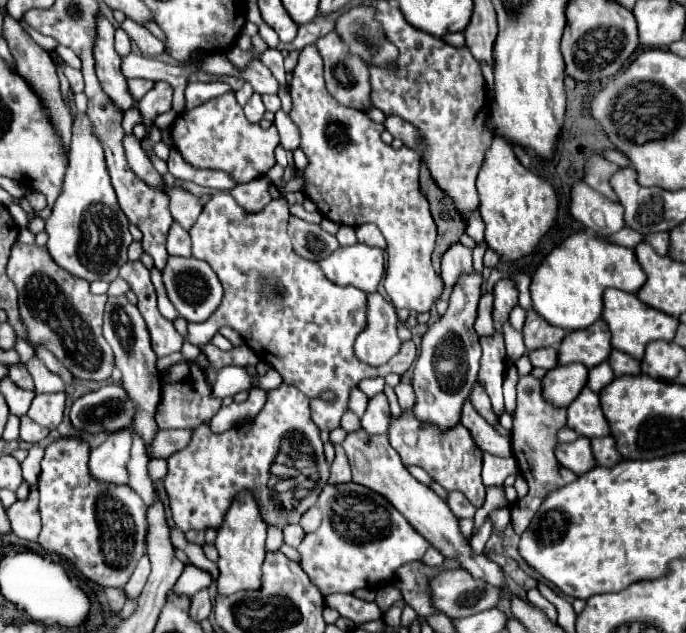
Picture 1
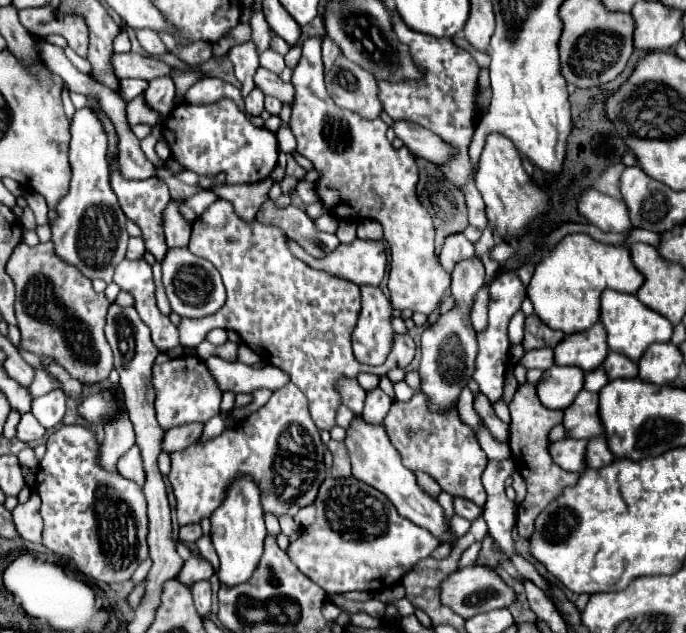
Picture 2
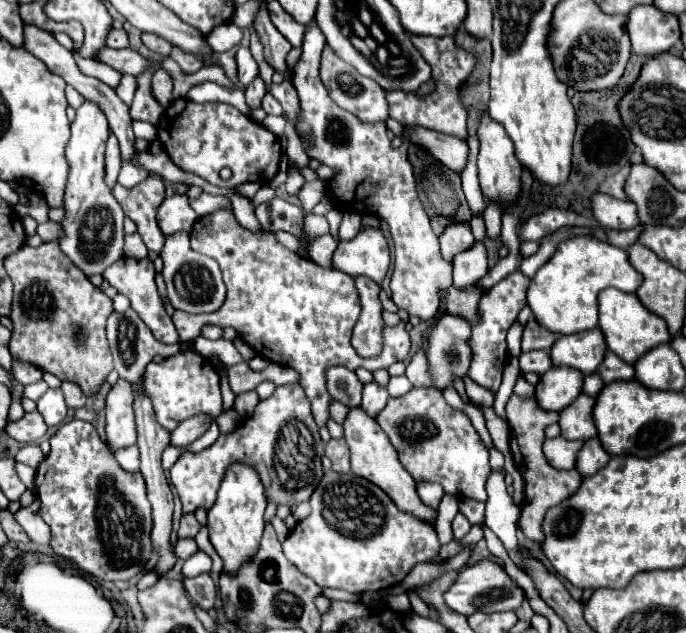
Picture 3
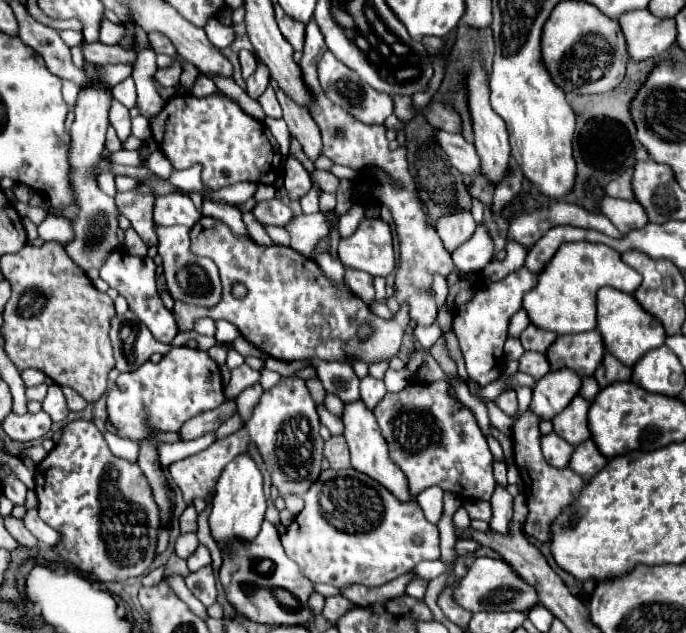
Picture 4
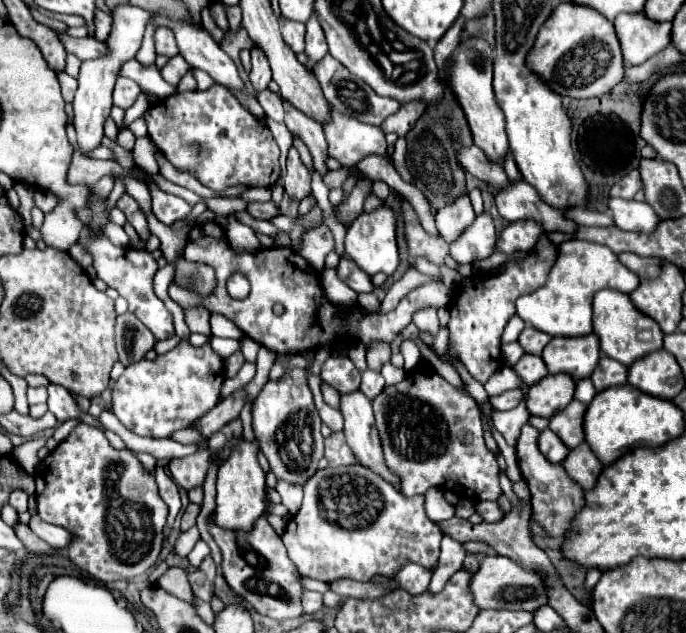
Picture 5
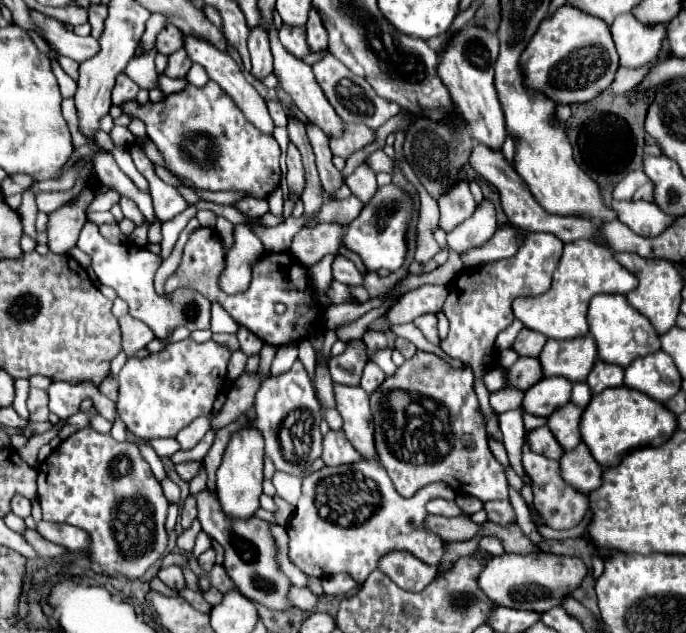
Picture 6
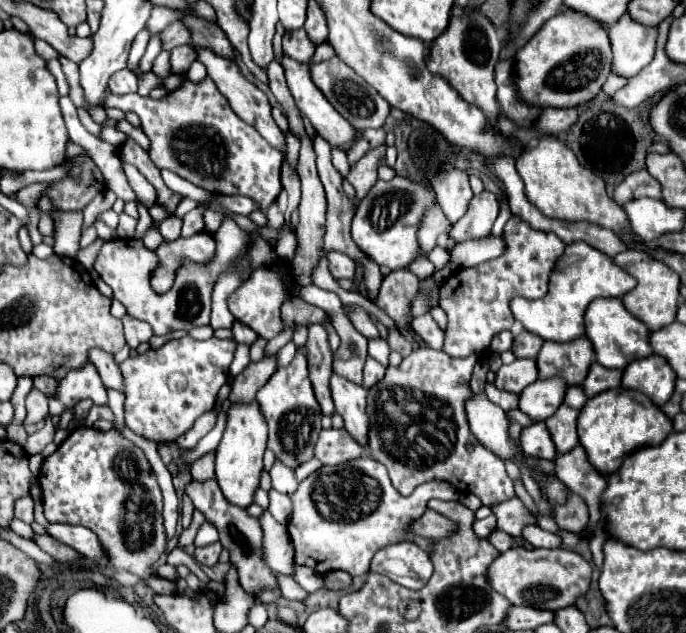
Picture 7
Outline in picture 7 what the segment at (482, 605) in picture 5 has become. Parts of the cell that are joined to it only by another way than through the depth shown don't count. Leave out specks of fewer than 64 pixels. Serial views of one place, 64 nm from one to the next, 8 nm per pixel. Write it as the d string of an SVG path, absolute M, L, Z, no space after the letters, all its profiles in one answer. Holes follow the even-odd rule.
M510 548L500 554L488 568L488 584L502 594L512 606L530 606L540 610L558 610L574 606L590 586L590 564L570 550L524 550Z

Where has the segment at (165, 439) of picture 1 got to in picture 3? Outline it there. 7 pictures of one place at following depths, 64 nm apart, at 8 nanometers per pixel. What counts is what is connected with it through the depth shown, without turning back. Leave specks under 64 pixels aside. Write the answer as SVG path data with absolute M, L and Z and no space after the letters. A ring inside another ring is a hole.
M194 416L190 420L184 420L182 424L178 424L176 430L172 430L170 444L176 448L192 444L196 438L200 438L208 430L210 422L212 422L210 416Z

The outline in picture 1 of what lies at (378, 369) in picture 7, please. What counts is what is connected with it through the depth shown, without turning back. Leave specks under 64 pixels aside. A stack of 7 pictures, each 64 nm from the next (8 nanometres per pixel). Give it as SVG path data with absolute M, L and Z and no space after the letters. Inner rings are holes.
M376 394L370 398L366 414L362 416L362 428L370 436L386 434L390 426L390 408L388 408L388 398L384 394Z

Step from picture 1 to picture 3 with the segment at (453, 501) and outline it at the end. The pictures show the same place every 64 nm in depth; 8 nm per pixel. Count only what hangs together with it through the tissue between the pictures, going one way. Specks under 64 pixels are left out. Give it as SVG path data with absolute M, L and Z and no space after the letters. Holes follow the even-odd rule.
M462 498L458 502L458 510L468 518L470 524L482 524L484 522L484 504L470 500L470 498Z

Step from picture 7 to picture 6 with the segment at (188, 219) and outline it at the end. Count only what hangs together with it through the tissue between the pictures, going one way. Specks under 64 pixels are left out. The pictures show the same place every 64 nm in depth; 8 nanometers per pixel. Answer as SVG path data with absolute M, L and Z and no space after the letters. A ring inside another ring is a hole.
M192 218L192 220L188 222L188 226L184 228L184 232L181 232L170 256L162 262L157 270L154 277L154 288L159 295L166 294L164 290L165 281L180 264L184 246L186 244L186 240L188 240L188 236L190 236L190 232L194 232L194 230L198 230L198 228L200 228L200 222L198 222L196 218Z

